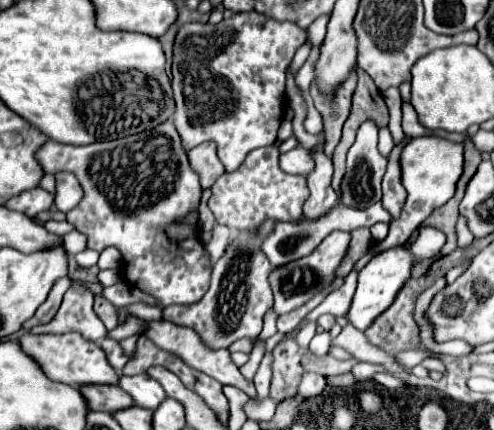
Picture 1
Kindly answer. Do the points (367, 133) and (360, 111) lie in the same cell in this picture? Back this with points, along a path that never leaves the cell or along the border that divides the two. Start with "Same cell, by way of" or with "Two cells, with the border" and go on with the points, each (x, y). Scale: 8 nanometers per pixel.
Two cells, with the border (339, 194), (341, 179), (346, 165), (346, 156), (351, 145), (354, 143), (359, 125), (367, 119), (372, 119), (378, 128)

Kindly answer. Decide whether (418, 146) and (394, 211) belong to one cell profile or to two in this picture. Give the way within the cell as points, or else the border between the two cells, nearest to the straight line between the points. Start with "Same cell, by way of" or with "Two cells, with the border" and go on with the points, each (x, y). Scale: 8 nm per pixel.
Two cells, with the border (390, 220), (398, 219), (401, 216), (408, 197), (401, 183), (401, 168), (398, 158), (406, 142)

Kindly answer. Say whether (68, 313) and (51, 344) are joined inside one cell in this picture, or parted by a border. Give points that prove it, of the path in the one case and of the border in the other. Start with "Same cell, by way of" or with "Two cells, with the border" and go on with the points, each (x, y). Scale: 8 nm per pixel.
Two cells, with the border (30, 331), (32, 334), (65, 334), (74, 332), (76, 334), (81, 334), (82, 338), (88, 339), (90, 342), (98, 342)

